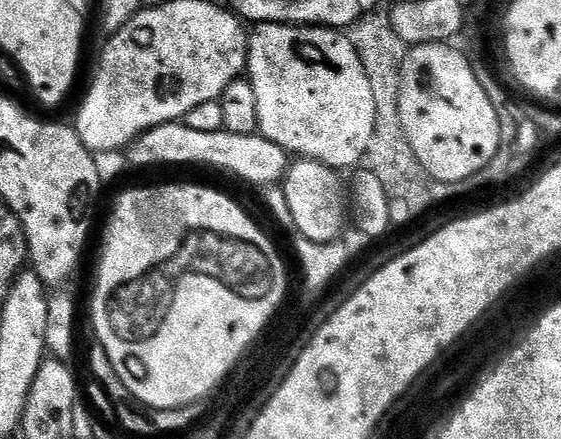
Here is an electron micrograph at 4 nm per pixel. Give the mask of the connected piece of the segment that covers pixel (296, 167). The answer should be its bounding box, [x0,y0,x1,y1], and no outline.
[281,160,349,242]

